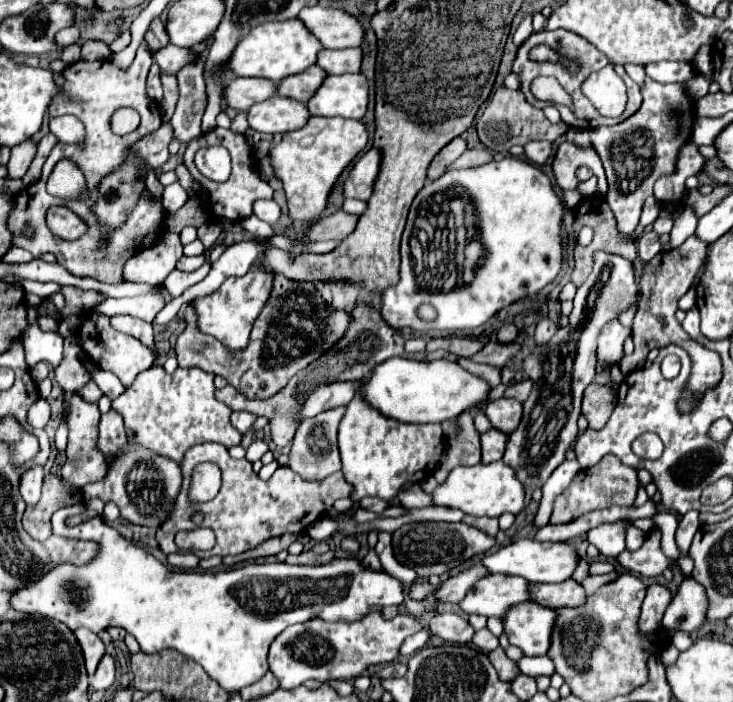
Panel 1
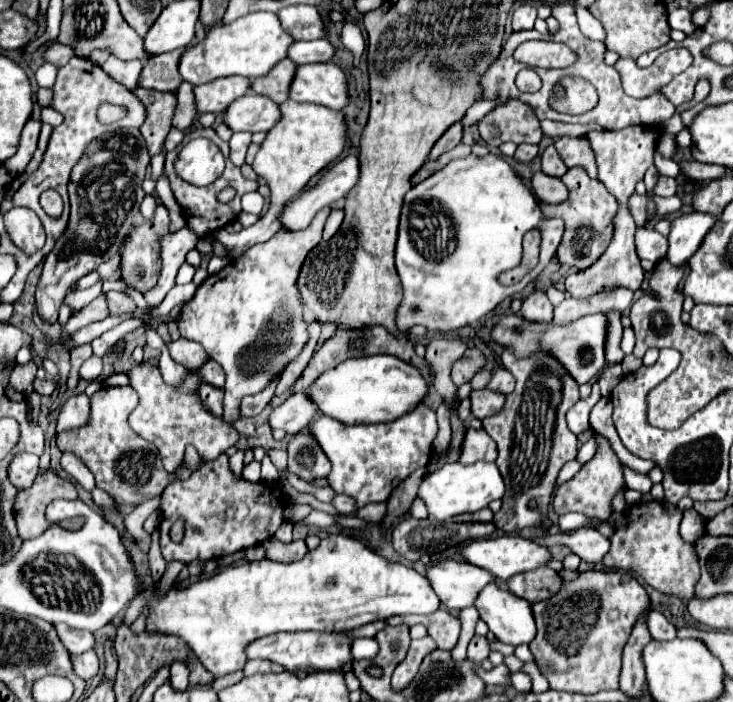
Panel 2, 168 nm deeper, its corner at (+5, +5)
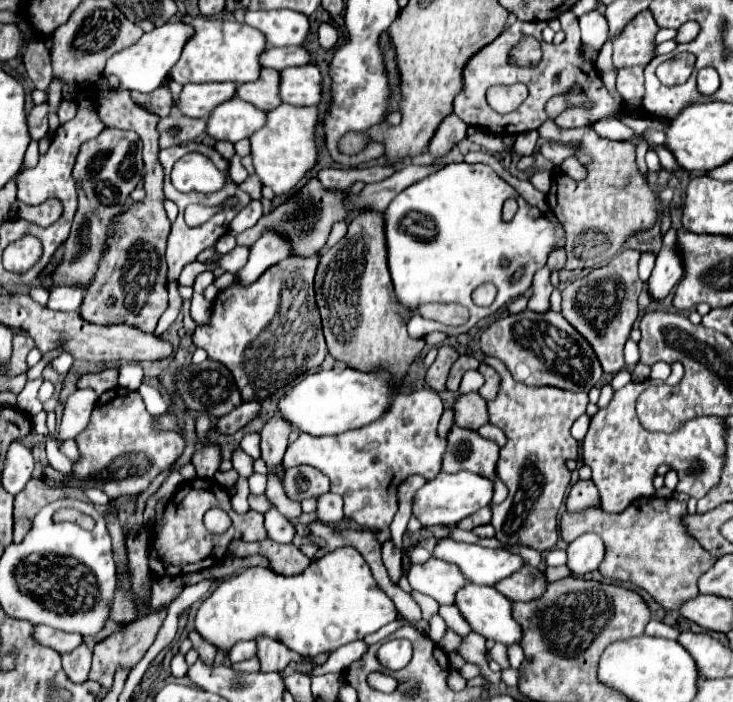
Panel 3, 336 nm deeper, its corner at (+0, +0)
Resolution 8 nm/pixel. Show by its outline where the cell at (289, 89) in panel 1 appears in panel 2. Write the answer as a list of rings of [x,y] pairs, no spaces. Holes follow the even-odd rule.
[[[288,58],[280,60],[266,76],[252,78],[250,90],[262,96],[268,96],[276,104],[288,100],[288,86],[292,82],[292,74],[296,72],[296,64]]]

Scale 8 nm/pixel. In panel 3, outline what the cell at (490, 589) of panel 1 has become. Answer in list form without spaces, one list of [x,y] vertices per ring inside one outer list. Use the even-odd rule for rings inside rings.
[[[431,557],[423,565],[411,565],[407,579],[415,591],[433,597],[439,605],[455,605],[457,591],[469,583],[453,563],[437,557]]]

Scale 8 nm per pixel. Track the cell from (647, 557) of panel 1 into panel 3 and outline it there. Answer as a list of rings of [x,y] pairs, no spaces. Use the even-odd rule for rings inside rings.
[[[647,497],[633,501],[623,513],[617,515],[599,509],[563,513],[559,527],[565,543],[571,543],[583,533],[597,533],[607,547],[605,559],[599,565],[601,575],[617,581],[633,581],[637,587],[645,589],[659,605],[671,611],[679,609],[683,601],[699,595],[697,581],[715,563],[715,557],[709,555],[709,551],[705,551],[697,539],[685,535],[685,527],[681,527],[681,515],[687,515],[685,503],[677,499]]]

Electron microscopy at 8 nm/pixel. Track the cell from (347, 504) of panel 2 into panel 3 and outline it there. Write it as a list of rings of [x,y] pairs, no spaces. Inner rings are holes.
[[[325,493],[319,497],[319,505],[317,505],[317,515],[319,521],[323,523],[339,523],[343,521],[343,499],[335,493]]]

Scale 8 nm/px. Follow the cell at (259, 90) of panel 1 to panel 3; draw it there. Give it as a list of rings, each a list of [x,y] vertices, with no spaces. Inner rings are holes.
[[[191,83],[179,97],[179,109],[187,117],[209,117],[209,111],[237,95],[235,83]]]

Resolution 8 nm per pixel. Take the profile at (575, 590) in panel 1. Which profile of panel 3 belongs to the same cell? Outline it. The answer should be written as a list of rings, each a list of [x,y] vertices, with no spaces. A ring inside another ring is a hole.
[[[523,567],[515,575],[509,575],[501,583],[497,583],[495,589],[501,591],[511,601],[531,601],[531,599],[539,599],[545,593],[545,587],[547,587],[547,579],[543,571]]]

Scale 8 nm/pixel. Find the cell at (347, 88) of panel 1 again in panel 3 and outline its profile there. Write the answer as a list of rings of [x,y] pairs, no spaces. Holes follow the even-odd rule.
[[[303,65],[281,71],[281,99],[289,105],[319,105],[323,77],[319,67]]]

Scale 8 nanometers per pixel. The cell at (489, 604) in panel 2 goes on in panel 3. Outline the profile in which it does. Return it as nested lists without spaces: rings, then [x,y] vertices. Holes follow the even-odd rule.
[[[467,583],[467,587],[463,587],[457,593],[457,607],[463,613],[463,617],[469,621],[471,629],[485,635],[487,639],[493,639],[503,645],[521,643],[523,631],[521,631],[521,625],[513,619],[513,603],[509,599],[505,599],[505,595],[501,595],[495,587],[481,587],[481,585]]]

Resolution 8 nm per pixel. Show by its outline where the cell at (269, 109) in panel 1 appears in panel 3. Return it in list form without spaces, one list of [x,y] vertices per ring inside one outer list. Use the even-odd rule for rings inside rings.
[[[235,97],[225,103],[221,103],[207,119],[207,133],[213,139],[223,139],[237,143],[253,131],[259,131],[265,123],[265,111],[253,107],[251,103]]]

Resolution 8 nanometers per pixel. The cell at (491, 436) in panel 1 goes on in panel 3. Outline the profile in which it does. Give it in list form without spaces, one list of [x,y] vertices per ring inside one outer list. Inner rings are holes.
[[[453,425],[447,435],[447,451],[443,455],[443,471],[471,471],[483,477],[495,477],[495,465],[499,459],[499,445],[483,439],[477,431]]]

